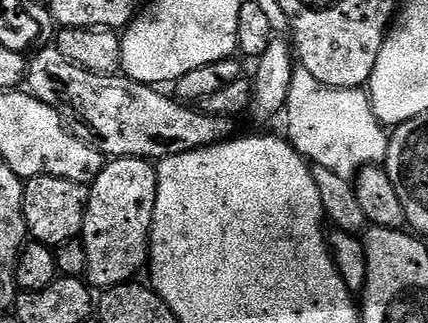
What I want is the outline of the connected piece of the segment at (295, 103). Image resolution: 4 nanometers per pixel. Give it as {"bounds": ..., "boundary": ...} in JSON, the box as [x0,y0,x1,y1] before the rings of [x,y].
{"bounds":[283,65,390,180],"boundary":[[[300,65],[292,73],[283,115],[287,117],[287,139],[296,152],[348,180],[363,166],[382,164],[389,150],[390,136],[375,115],[366,90],[329,88]]]}

